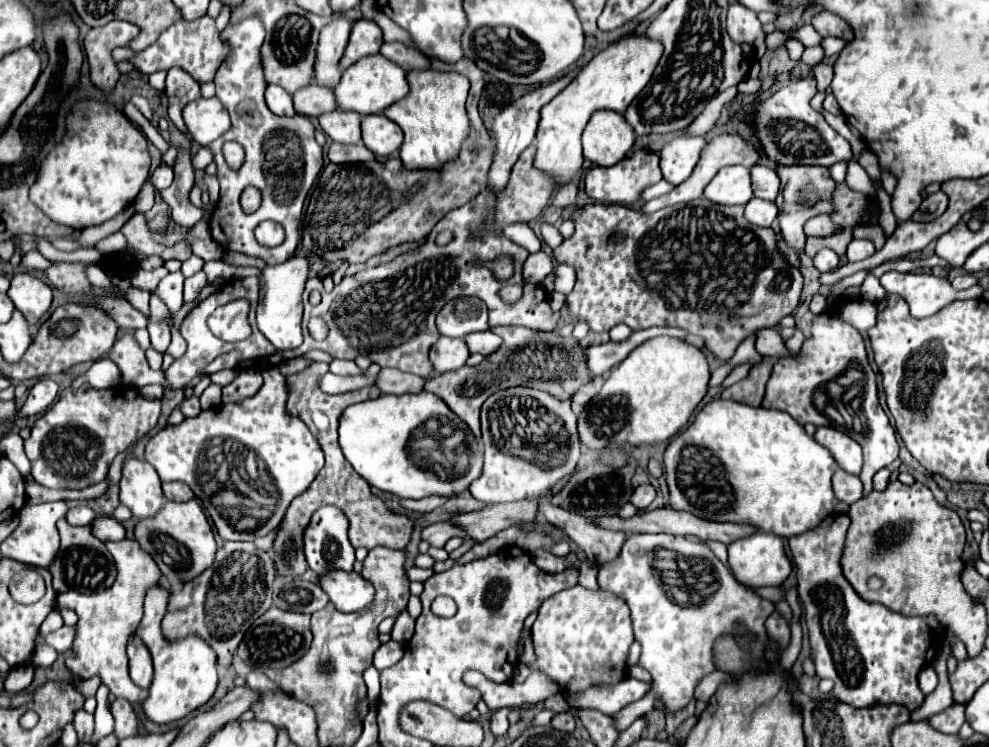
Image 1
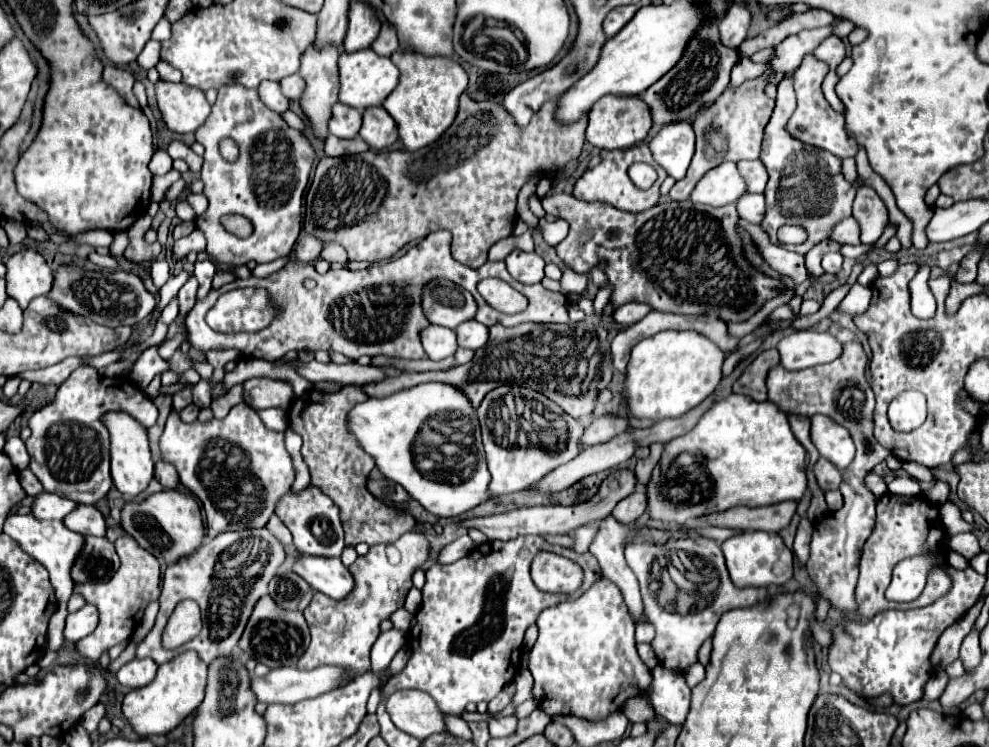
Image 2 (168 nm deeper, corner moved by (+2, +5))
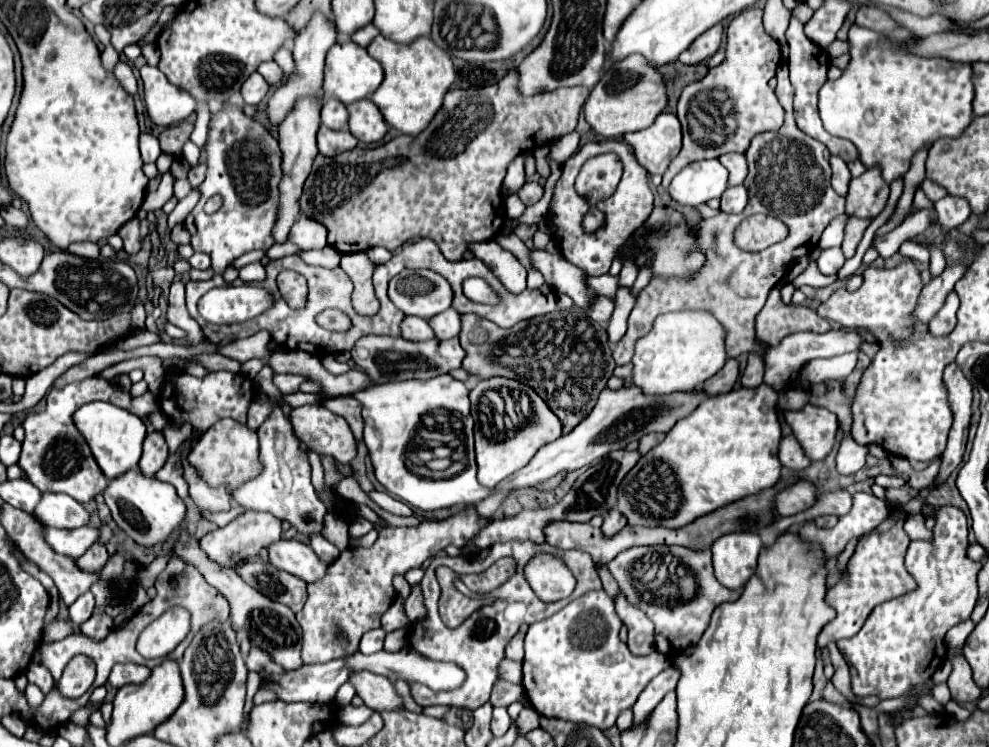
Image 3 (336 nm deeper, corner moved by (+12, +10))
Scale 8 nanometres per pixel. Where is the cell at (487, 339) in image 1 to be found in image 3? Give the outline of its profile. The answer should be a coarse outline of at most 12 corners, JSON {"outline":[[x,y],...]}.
{"outline":[[454,308],[428,318],[438,340],[460,332],[460,314]]}

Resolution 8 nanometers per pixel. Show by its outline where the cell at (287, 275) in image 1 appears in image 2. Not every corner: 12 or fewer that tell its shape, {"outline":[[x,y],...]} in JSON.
{"outline":[[302,235],[294,245],[294,261],[310,263],[322,251],[322,241]]}

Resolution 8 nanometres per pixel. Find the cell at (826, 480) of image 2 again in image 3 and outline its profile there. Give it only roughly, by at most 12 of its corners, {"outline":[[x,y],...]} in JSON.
{"outline":[[782,436],[778,460],[784,468],[800,472],[810,464],[798,440]]}

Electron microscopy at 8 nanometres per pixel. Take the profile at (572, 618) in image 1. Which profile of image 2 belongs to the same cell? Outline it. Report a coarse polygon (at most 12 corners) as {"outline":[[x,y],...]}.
{"outline":[[606,577],[544,609],[528,653],[548,715],[600,721],[650,669]]}

